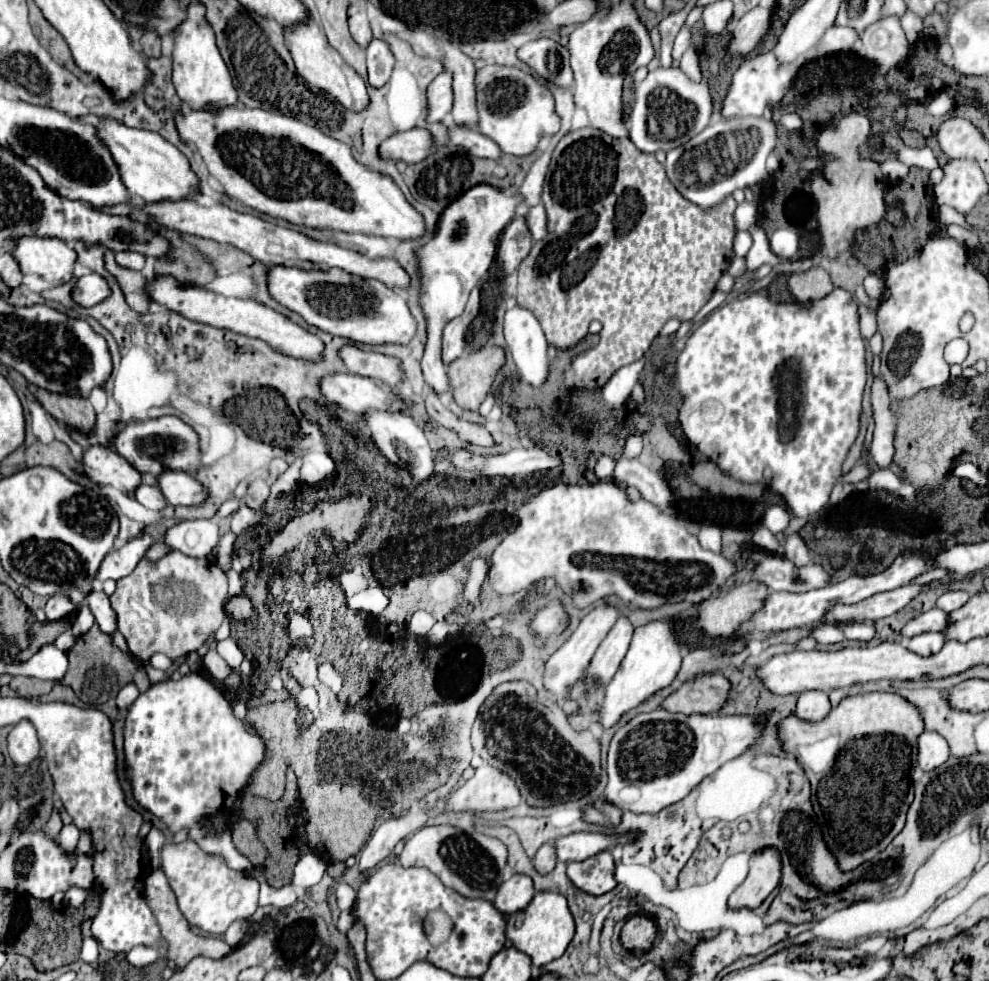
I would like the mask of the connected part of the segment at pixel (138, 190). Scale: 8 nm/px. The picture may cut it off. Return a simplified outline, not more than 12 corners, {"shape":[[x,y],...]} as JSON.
{"shape":[[101,119],[131,195],[199,193],[189,159],[159,133]]}

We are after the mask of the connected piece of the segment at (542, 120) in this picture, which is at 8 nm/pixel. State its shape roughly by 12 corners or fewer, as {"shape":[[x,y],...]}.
{"shape":[[505,65],[477,73],[479,131],[531,155],[559,131],[555,99]]}

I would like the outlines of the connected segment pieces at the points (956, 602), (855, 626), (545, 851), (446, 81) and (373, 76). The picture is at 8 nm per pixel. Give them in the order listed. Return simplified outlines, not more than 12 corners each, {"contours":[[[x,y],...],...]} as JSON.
{"contours":[[[945,591],[937,607],[951,613],[969,601],[967,591]],[[873,623],[843,625],[847,639],[867,643],[875,637]],[[553,843],[541,845],[533,857],[539,873],[549,873],[557,863]],[[451,71],[427,87],[431,123],[443,121],[453,105]],[[383,39],[367,45],[369,83],[389,81],[395,57]]]}

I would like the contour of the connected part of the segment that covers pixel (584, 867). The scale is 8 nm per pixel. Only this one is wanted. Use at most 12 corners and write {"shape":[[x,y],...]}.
{"shape":[[609,851],[567,865],[571,883],[589,895],[617,885]]}

